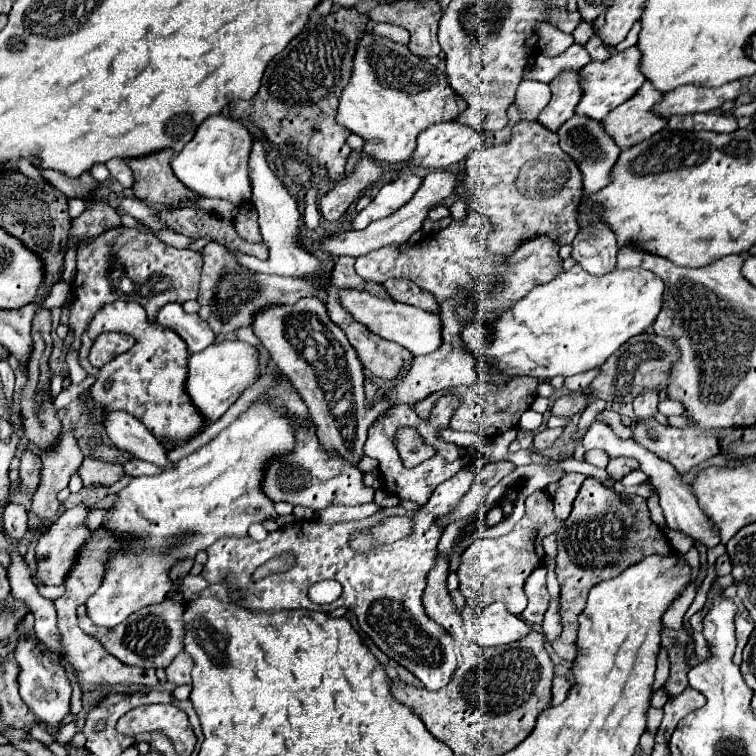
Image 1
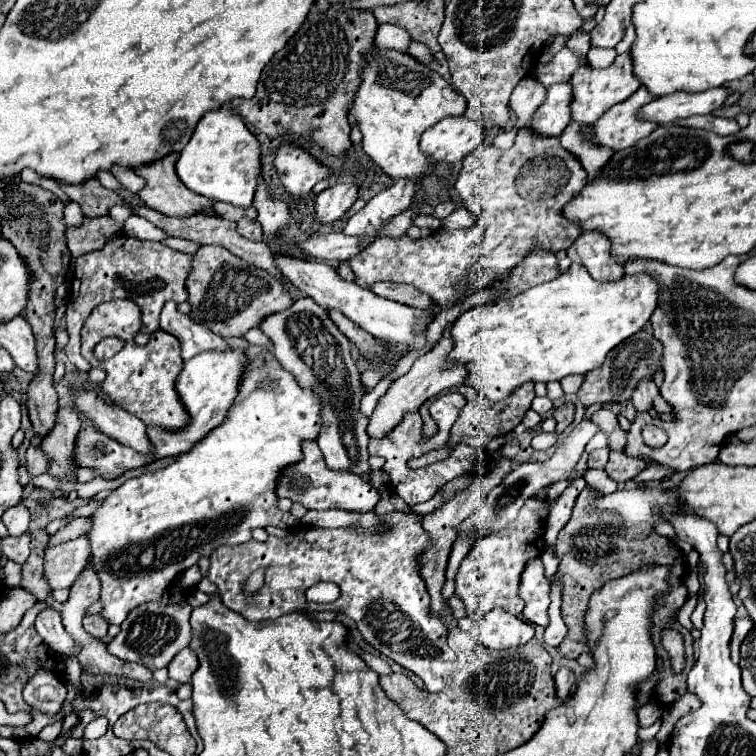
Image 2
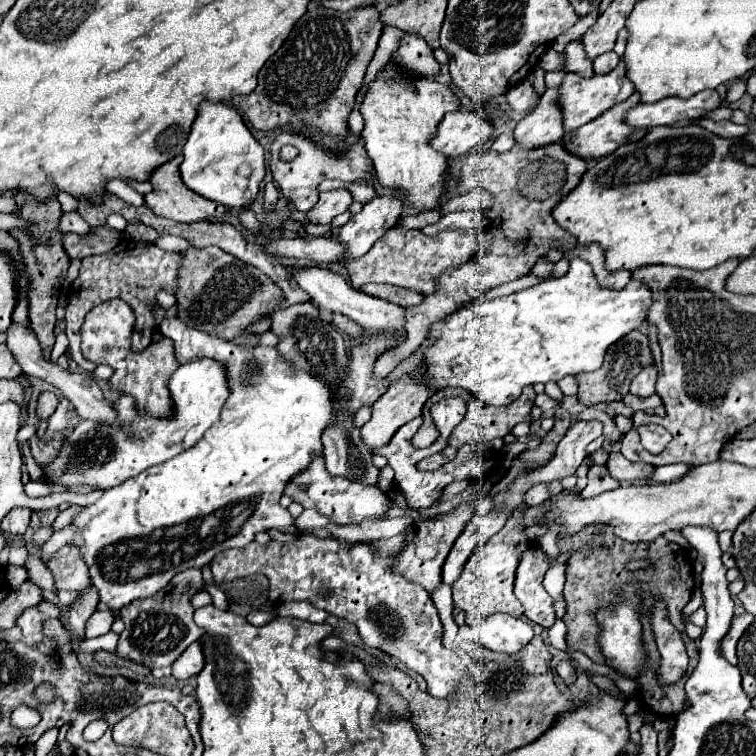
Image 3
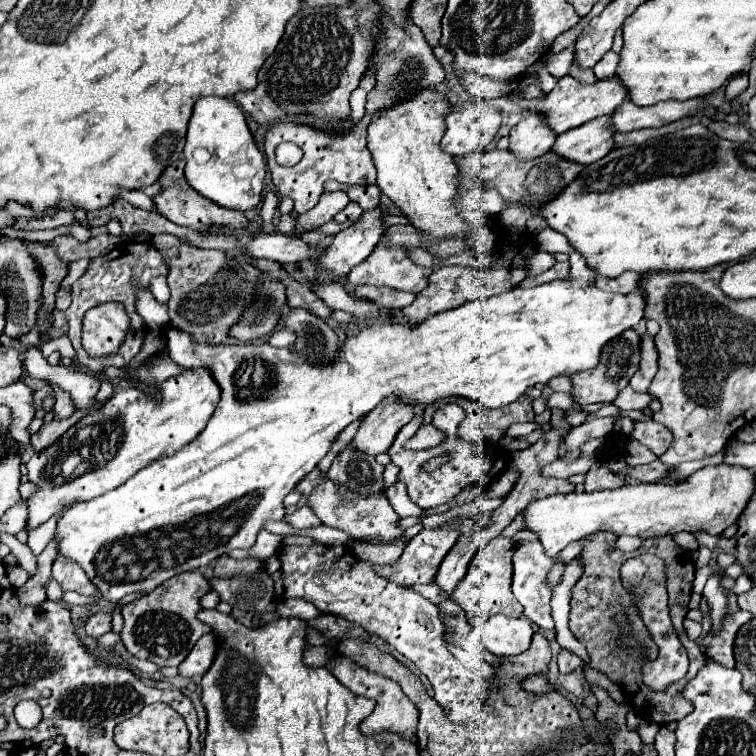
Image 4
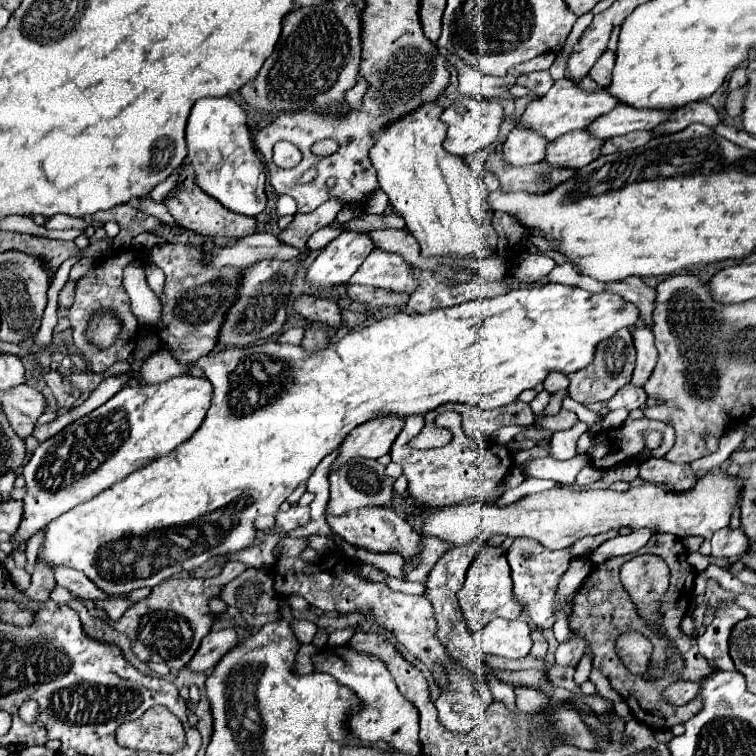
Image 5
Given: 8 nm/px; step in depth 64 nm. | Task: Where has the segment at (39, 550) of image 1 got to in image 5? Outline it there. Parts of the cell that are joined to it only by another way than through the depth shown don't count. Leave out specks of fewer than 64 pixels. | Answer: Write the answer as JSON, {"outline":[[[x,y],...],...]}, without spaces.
{"outline":[[[60,566],[54,568],[54,578],[58,586],[64,586],[66,590],[70,590],[72,594],[80,596],[80,598],[90,598],[90,600],[106,600],[106,594],[100,592],[100,588],[94,586],[94,582],[90,582],[82,572],[68,568],[68,566]]]}

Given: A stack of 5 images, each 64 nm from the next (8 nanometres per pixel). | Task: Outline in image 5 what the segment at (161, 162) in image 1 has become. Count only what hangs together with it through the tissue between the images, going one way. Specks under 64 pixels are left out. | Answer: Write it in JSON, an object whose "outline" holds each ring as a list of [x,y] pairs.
{"outline":[[[182,164],[178,168],[178,182],[174,188],[174,194],[168,194],[162,204],[168,208],[168,212],[174,216],[176,224],[184,230],[194,230],[198,234],[212,234],[212,236],[228,236],[228,238],[242,238],[256,230],[256,220],[250,216],[242,216],[236,212],[226,210],[222,204],[218,204],[212,196],[206,196],[196,184],[194,184],[194,172],[190,172],[190,164]]]}

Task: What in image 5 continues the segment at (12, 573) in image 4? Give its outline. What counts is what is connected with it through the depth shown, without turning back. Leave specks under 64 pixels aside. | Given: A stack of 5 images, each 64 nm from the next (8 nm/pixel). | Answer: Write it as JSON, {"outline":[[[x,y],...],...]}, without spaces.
{"outline":[[[20,568],[12,570],[12,572],[10,572],[10,578],[12,578],[12,582],[14,582],[14,586],[16,586],[18,590],[26,590],[28,584],[30,584],[30,574],[28,574],[26,570],[20,570]]]}

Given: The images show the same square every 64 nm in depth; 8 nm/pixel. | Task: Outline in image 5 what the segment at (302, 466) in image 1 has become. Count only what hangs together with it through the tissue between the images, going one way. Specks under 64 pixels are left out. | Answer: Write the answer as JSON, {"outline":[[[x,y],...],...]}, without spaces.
{"outline":[[[370,506],[370,508],[362,508],[362,510],[350,510],[340,516],[332,516],[326,512],[326,522],[336,534],[340,534],[352,546],[362,546],[362,548],[374,550],[374,552],[398,552],[404,556],[406,562],[410,562],[412,556],[418,554],[420,534],[416,534],[412,530],[412,526],[408,524],[406,518],[398,516],[390,508]]]}

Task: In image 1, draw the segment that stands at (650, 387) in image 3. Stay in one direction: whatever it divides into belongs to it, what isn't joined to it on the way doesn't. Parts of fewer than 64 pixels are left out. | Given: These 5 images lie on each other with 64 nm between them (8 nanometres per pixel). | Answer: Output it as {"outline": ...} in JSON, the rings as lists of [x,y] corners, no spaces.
{"outline":[[[644,392],[642,396],[636,396],[634,400],[634,414],[636,420],[650,420],[658,412],[658,394],[656,392]]]}

